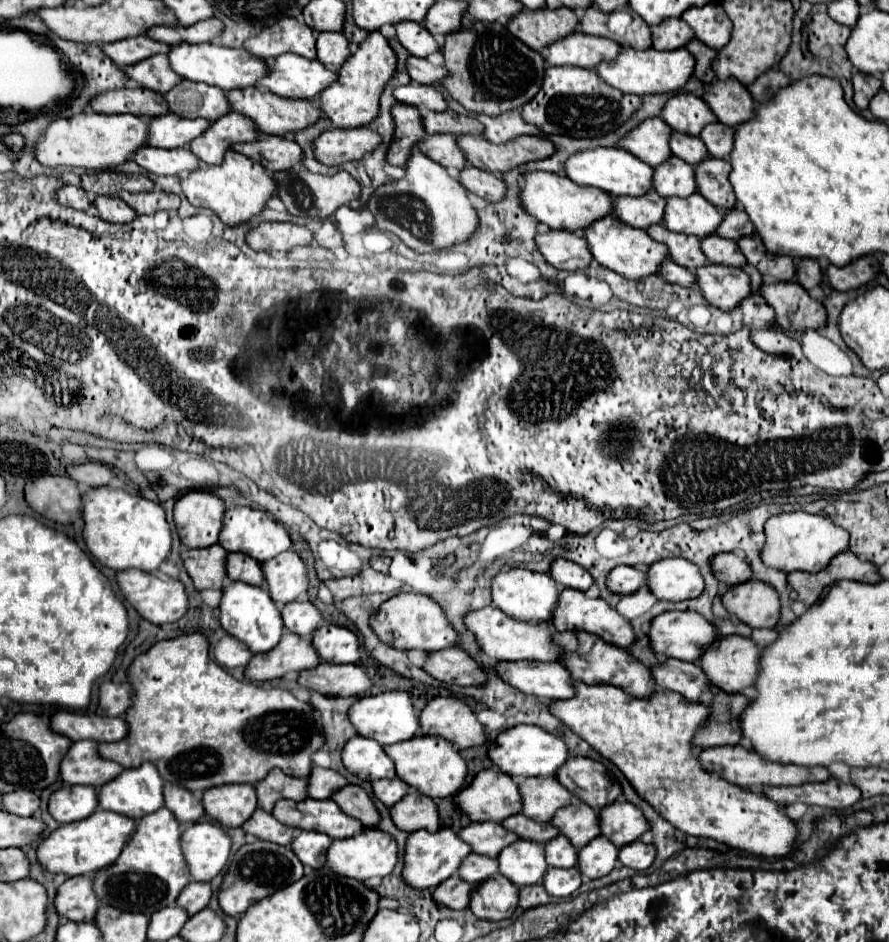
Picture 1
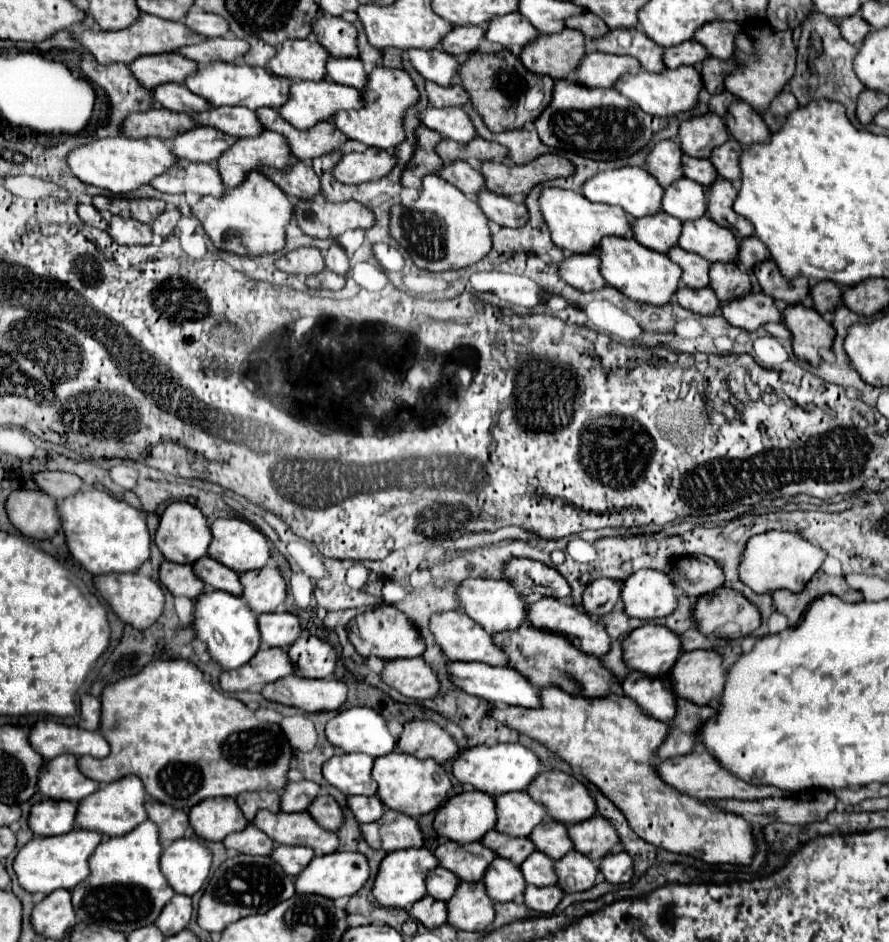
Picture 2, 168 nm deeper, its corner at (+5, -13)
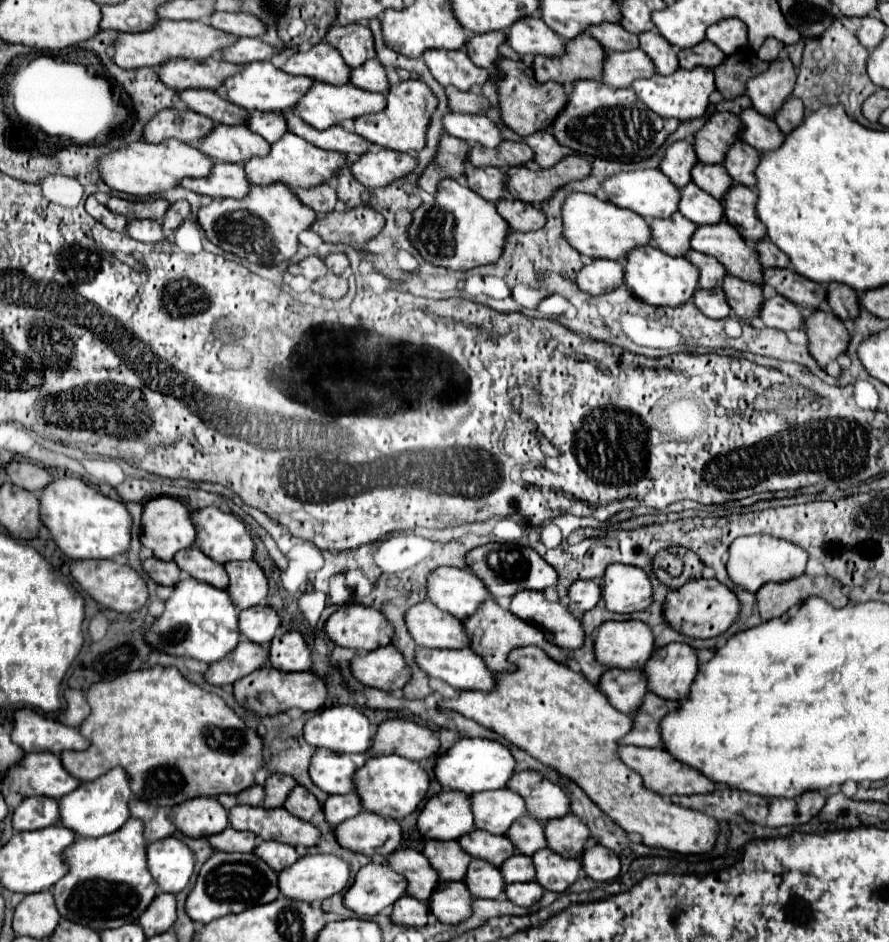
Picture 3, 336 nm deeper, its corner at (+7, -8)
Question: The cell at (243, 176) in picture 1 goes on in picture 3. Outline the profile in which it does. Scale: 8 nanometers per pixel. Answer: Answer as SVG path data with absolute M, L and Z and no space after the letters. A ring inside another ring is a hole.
M284 183L254 185L242 199L212 199L210 205L198 211L198 223L214 245L260 265L280 265L288 261L296 253L298 233L308 229L314 219L316 213L304 207Z

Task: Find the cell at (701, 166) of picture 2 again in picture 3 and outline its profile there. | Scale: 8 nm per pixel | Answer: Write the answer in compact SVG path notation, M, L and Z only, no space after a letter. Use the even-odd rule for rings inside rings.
M698 161L692 169L692 181L716 199L722 199L724 191L728 191L728 187L732 185L730 175L726 173L724 165L720 165L720 163L718 165L704 165Z

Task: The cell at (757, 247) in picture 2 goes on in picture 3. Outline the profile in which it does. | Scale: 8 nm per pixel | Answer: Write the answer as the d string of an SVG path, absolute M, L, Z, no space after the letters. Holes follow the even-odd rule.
M760 239L754 249L762 267L788 267L788 257L768 239Z

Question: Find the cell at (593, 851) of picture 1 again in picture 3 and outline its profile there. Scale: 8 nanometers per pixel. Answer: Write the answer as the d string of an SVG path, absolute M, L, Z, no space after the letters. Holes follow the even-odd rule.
M540 849L532 859L536 867L536 879L540 881L540 885L556 893L564 893L568 887L572 887L582 871L578 859L562 857L552 849Z

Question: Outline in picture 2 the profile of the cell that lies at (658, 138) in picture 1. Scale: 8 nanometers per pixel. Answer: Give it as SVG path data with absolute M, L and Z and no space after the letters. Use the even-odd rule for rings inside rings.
M662 140L648 154L648 170L660 182L662 188L674 184L674 180L684 178L682 172L682 148L674 140Z

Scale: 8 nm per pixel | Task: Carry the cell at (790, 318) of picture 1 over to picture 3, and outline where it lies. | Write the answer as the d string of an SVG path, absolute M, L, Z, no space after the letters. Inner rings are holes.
M814 311L804 319L804 331L808 335L808 351L818 365L832 377L840 373L836 357L848 347L848 329L844 323L826 311Z

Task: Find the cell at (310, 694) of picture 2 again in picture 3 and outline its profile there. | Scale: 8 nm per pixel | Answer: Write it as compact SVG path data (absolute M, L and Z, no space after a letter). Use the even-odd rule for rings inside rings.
M266 667L264 671L254 671L252 675L246 675L240 679L240 683L234 683L234 697L236 701L254 711L256 715L274 715L280 711L288 711L292 707L298 707L302 711L318 711L324 707L328 699L326 683L314 675L314 673L284 673L276 671L274 667Z

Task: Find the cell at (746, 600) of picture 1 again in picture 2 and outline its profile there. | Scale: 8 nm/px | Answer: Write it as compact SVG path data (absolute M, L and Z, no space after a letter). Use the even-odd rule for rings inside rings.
M722 586L698 596L694 620L704 636L742 638L760 626L760 610L740 592Z

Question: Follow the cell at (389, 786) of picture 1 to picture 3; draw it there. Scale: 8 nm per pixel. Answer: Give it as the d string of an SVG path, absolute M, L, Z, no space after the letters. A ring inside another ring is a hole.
M346 793L346 795L330 795L328 801L324 803L324 815L328 817L328 823L340 825L342 821L356 817L358 813L364 811L360 797L356 793Z

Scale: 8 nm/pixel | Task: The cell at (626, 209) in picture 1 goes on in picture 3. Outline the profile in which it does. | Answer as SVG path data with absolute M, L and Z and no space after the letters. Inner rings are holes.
M674 213L666 219L652 219L650 229L652 245L672 257L682 257L684 251L690 249L690 237L692 231L696 231L696 225L680 213Z

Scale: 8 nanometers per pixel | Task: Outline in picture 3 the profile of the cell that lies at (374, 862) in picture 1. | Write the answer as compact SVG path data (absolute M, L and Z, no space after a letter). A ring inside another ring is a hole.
M306 855L280 873L280 893L300 901L324 901L350 883L348 863L336 855Z

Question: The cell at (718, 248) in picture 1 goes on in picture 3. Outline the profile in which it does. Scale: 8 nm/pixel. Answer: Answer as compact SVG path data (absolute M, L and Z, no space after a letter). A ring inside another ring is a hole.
M726 275L724 283L722 283L724 295L728 305L744 319L744 321L752 321L758 311L760 311L760 303L762 303L762 287L756 283L748 283L742 279L736 279L734 275Z

